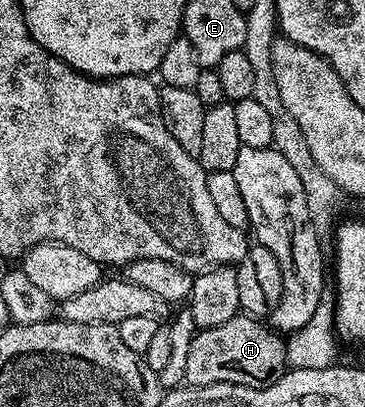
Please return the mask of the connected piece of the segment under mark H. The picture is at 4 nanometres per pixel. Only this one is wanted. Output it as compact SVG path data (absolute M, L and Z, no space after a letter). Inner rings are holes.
M243 312L235 318L226 320L226 324L218 324L218 328L197 330L192 336L190 352L186 356L186 372L184 382L189 386L210 386L219 382L240 384L242 386L268 386L271 382L277 382L289 369L287 362L287 348L285 339L271 325L264 326L259 317L249 316Z

